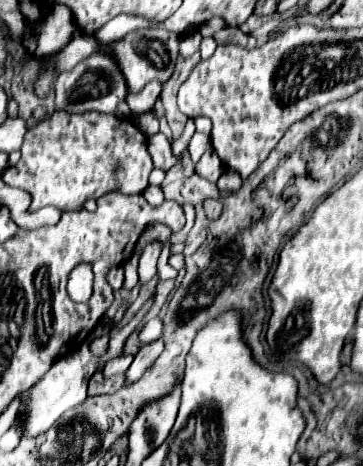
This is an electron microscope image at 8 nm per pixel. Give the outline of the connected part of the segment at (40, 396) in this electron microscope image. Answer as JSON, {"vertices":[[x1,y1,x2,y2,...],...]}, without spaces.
{"vertices":[[148,299,148,301,142,305,142,309,134,315,134,319,130,319,118,333,112,335,106,355,102,355,102,357,92,355,92,351,90,351,90,347,88,347,88,341,84,341,78,349,74,349,72,353,68,353,68,355,64,355,62,359,58,359,58,361,50,367,50,371,44,375,44,379,38,381,38,383,28,391,28,397,22,397,22,409,24,409,24,413,26,413,26,415,24,415,26,437,36,437,36,435,40,435,40,433,46,433,46,431,58,421,58,417,60,417,62,413,66,413,68,409,80,405,80,403,86,399,86,387,88,387,90,377,92,377,96,371,100,371,112,357,118,357,118,355,122,353,126,339,130,337,130,333,132,333,134,329,138,329,138,327,142,325,146,313,148,313,150,307,152,307,152,301,154,301,154,299]]}

